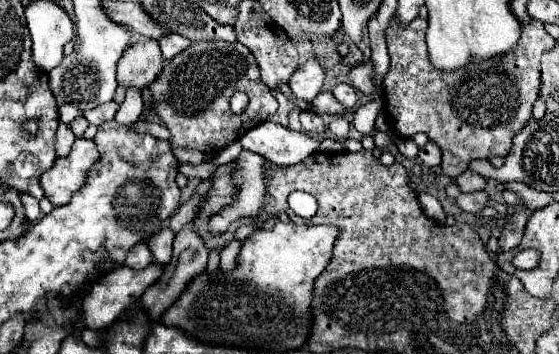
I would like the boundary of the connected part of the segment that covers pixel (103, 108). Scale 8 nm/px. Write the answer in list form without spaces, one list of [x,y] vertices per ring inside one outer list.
[[[109,101],[109,103],[105,103],[105,105],[99,105],[99,107],[91,109],[91,111],[85,111],[83,117],[85,117],[91,125],[97,125],[97,127],[99,127],[101,123],[111,121],[111,119],[115,117],[117,109],[119,109],[119,105],[117,105],[115,101]]]

